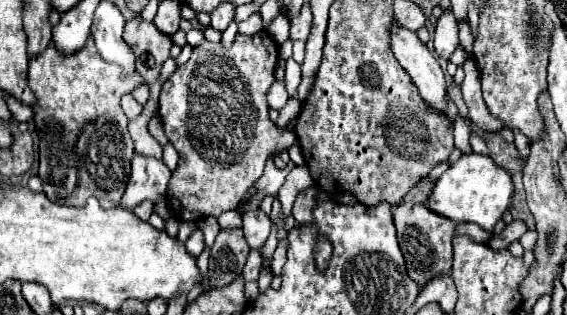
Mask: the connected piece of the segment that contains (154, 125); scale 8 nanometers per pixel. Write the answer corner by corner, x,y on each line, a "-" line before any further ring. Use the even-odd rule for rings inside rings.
152,116
152,118
150,118
148,130
150,130
150,134
152,134
162,146
168,144
168,138
166,138
166,134
164,134
164,130
162,130
162,124
160,124
160,118
158,118
158,116

